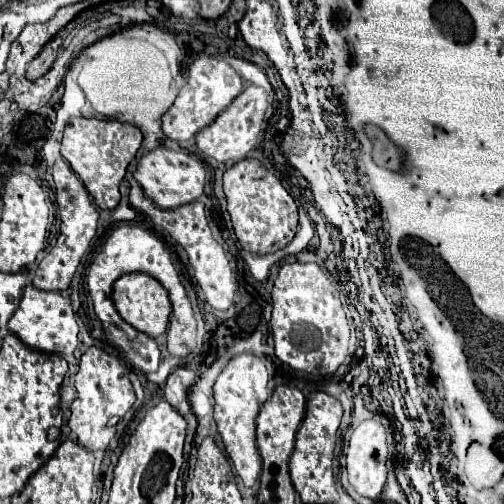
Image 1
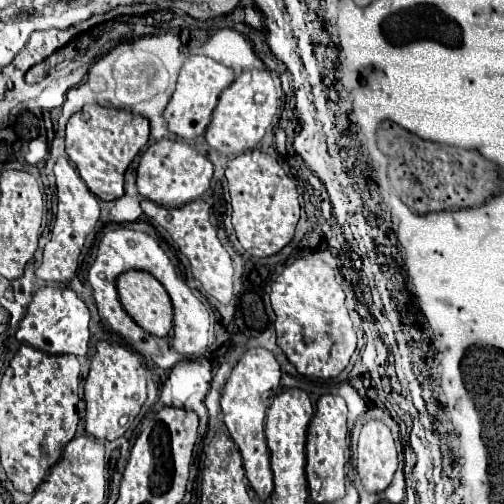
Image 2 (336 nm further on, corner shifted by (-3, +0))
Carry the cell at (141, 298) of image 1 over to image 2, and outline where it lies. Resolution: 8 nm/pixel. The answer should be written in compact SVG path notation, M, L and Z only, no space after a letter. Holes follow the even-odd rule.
M126 271L116 283L124 311L150 335L166 337L172 329L172 301L166 289L146 271Z

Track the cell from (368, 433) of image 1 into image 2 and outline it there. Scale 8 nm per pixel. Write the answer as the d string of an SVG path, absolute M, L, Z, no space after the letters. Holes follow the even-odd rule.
M382 421L364 423L356 447L356 473L370 493L380 493L392 483L398 467L396 443Z

